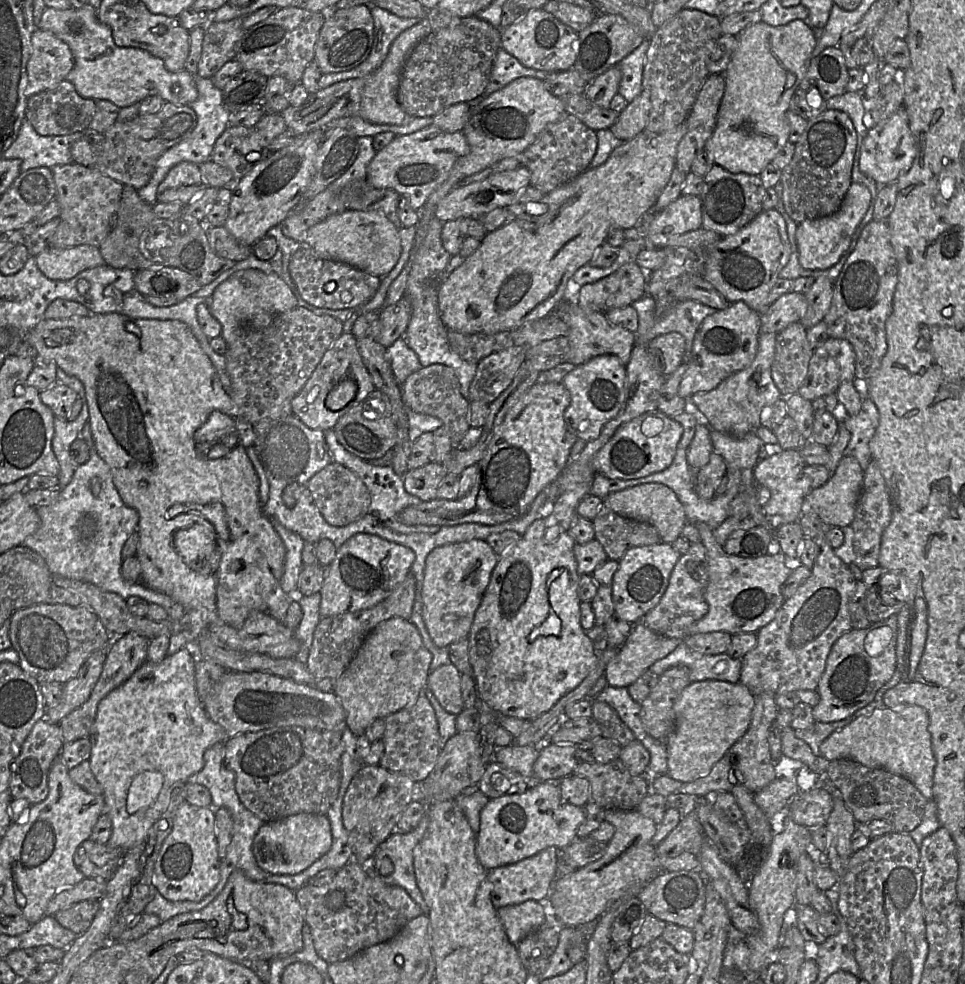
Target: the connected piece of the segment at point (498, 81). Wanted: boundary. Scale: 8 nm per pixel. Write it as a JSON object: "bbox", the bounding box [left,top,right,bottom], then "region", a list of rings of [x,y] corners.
{"bbox":[468,47,555,106],"region":[[[502,47],[498,50],[484,92],[468,102],[471,106],[477,105],[493,92],[508,85],[520,77],[535,77],[544,80],[555,72],[541,71],[523,66],[515,57],[507,53]]]}

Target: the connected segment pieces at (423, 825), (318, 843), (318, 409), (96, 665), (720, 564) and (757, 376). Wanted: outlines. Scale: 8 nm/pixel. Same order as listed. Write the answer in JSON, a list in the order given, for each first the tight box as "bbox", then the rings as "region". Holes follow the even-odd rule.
[{"bbox":[360,813,429,915],"region":[[[426,813],[418,826],[408,833],[394,831],[376,849],[374,855],[366,863],[360,864],[365,869],[371,868],[374,873],[375,857],[388,857],[393,864],[393,872],[388,876],[379,878],[383,883],[402,887],[407,894],[419,905],[424,915],[428,915],[428,907],[423,899],[421,891],[416,884],[414,872],[413,849],[420,842],[429,824]]]},{"bbox":[252,813,331,875],"region":[[[298,813],[264,822],[253,840],[252,851],[262,870],[275,875],[295,875],[326,854],[331,844],[331,825],[326,815]]]},{"bbox":[292,333,375,430],"region":[[[342,333],[337,340],[324,353],[321,361],[305,383],[301,391],[292,399],[292,413],[303,424],[311,429],[328,430],[333,429],[339,418],[348,410],[358,405],[371,392],[375,390],[372,378],[366,369],[360,356],[354,336],[349,333]],[[351,379],[357,384],[357,393],[354,399],[343,409],[331,411],[325,406],[325,399],[328,393],[342,380]]]},{"bbox":[44,649,107,724],"region":[[[107,649],[94,651],[84,662],[78,675],[62,685],[59,702],[52,707],[46,707],[44,718],[49,723],[59,724],[63,718],[86,702],[101,675]]]},{"bbox":[689,522,792,635],"region":[[[703,522],[695,523],[706,548],[708,558],[708,580],[704,597],[709,610],[689,628],[689,635],[716,631],[757,633],[776,615],[785,599],[781,587],[792,573],[786,565],[786,556],[773,541],[773,552],[755,558],[741,558],[725,552],[715,538],[715,529]]]},{"bbox":[688,333,782,437],"region":[[[760,333],[756,356],[748,367],[735,372],[715,389],[706,393],[696,393],[688,399],[691,407],[700,414],[701,419],[705,420],[711,429],[733,437],[743,437],[749,432],[755,432],[761,425],[763,409],[771,408],[781,399],[782,395],[771,373],[776,338],[775,333]]]}]

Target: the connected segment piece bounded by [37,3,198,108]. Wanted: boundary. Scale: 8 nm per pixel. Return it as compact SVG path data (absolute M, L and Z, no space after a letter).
M88 3L82 8L70 8L67 10L46 7L37 28L53 33L69 46L74 57L74 66L65 80L70 81L77 93L84 98L107 100L119 108L123 108L141 102L144 98L152 95L160 96L165 102L187 106L198 97L195 75L186 70L180 72L168 71L162 59L153 56L146 50L117 46L114 42L111 28L98 19L97 10Z

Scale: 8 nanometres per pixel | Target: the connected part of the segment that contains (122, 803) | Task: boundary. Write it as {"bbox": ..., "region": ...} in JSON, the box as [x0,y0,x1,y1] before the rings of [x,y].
{"bbox":[89,645,228,851],"region":[[[186,645],[159,663],[145,661],[121,686],[98,704],[89,739],[91,771],[103,789],[106,812],[112,821],[112,834],[106,845],[128,851],[145,843],[148,830],[165,812],[174,788],[193,780],[204,766],[204,753],[228,737],[221,725],[207,715],[196,690],[195,663],[198,658],[192,645]]]}

